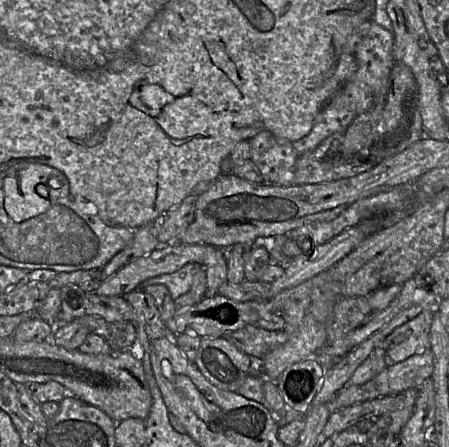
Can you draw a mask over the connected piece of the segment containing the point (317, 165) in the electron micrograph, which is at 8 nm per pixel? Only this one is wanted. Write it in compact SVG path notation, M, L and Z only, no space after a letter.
M395 61L386 99L371 111L357 116L346 131L329 136L315 150L300 155L292 185L315 185L357 176L403 152L422 137L418 84L409 67Z

